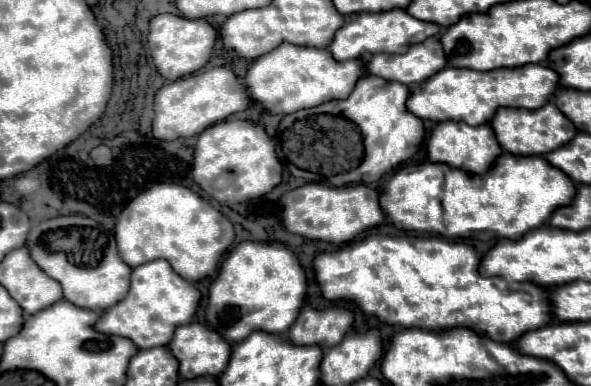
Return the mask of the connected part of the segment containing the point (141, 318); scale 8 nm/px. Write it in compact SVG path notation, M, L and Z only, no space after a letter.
M163 259L139 265L131 271L131 285L129 293L115 303L111 309L103 311L99 321L93 325L95 331L105 335L117 335L131 339L137 349L151 349L151 347L163 347L171 341L173 331L179 325L191 323L197 305L199 305L201 293L199 289L179 277L171 265Z

